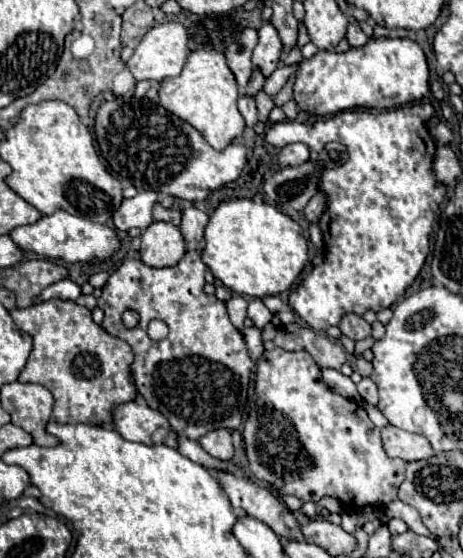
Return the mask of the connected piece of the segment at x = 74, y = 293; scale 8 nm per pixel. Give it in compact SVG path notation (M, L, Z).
M63 279L63 281L57 281L55 285L49 285L39 297L37 301L47 301L47 299L77 299L81 295L81 285L69 281L69 279Z

